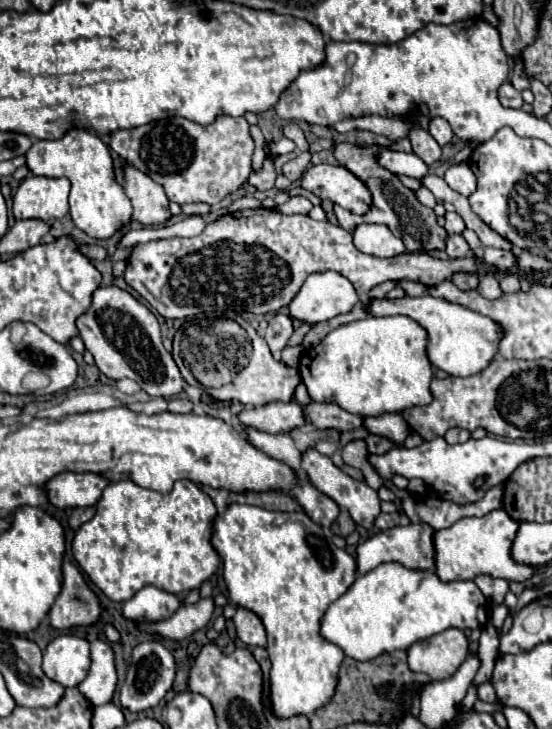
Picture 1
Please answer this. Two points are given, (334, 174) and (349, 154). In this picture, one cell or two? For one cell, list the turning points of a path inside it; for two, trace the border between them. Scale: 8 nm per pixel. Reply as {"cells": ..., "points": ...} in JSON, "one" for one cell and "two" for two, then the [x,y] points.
{"cells":"two","points":[[370,193],[363,181],[360,181],[351,171],[340,165]]}

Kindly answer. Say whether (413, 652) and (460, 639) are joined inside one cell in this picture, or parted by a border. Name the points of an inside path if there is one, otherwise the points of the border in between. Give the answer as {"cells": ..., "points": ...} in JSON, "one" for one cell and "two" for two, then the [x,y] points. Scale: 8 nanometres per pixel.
{"cells":"one","points":[[439,660]]}

